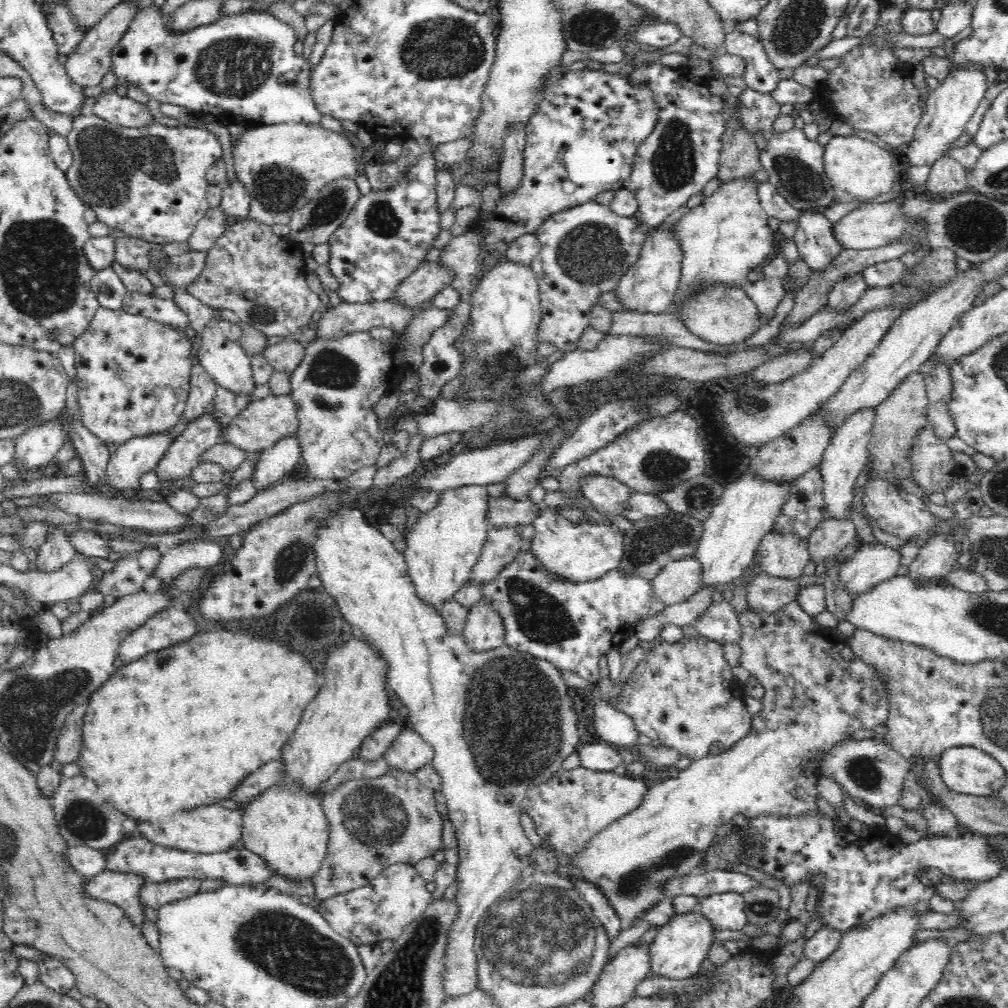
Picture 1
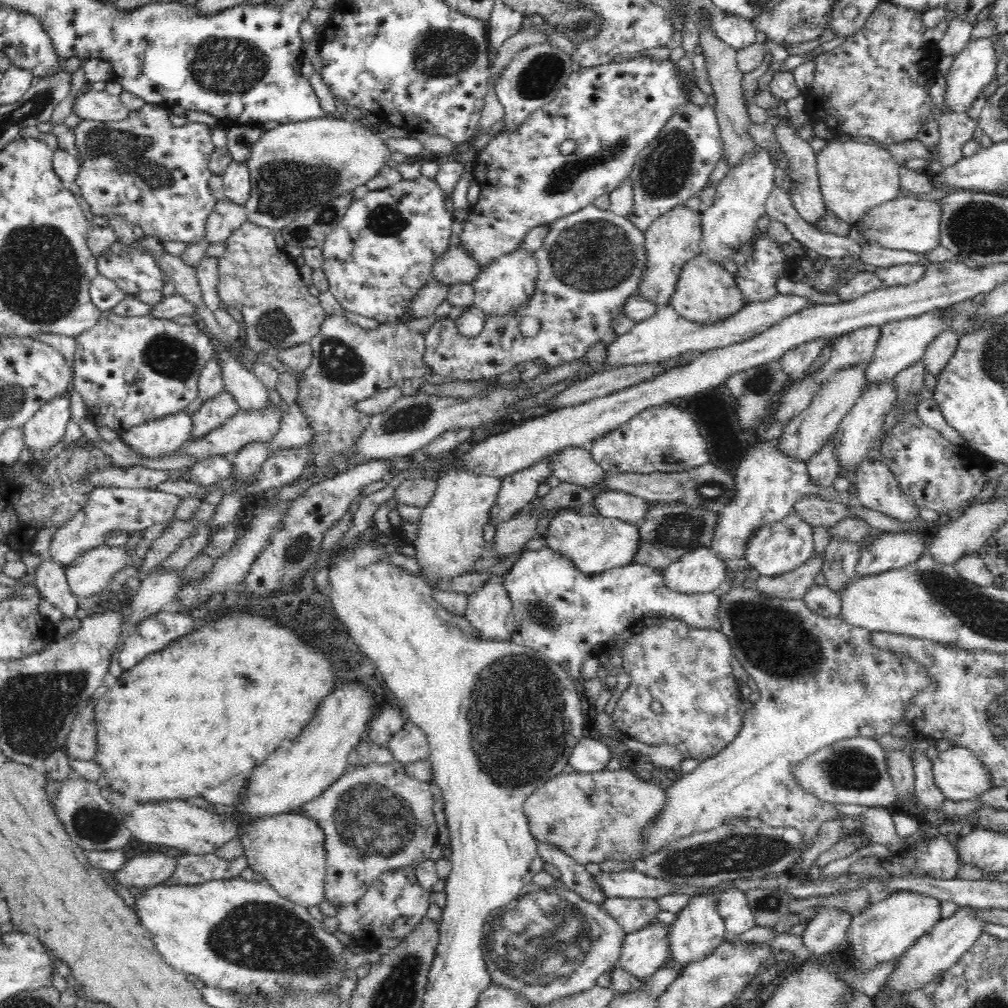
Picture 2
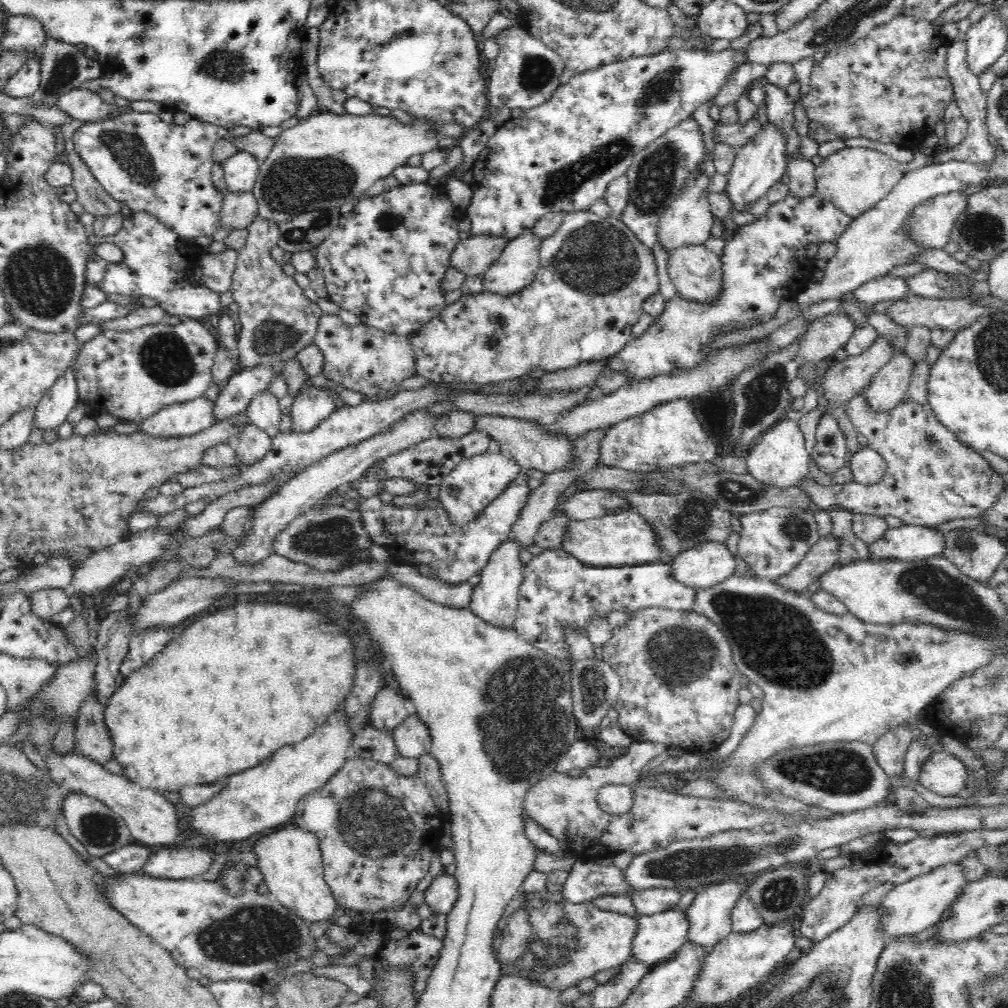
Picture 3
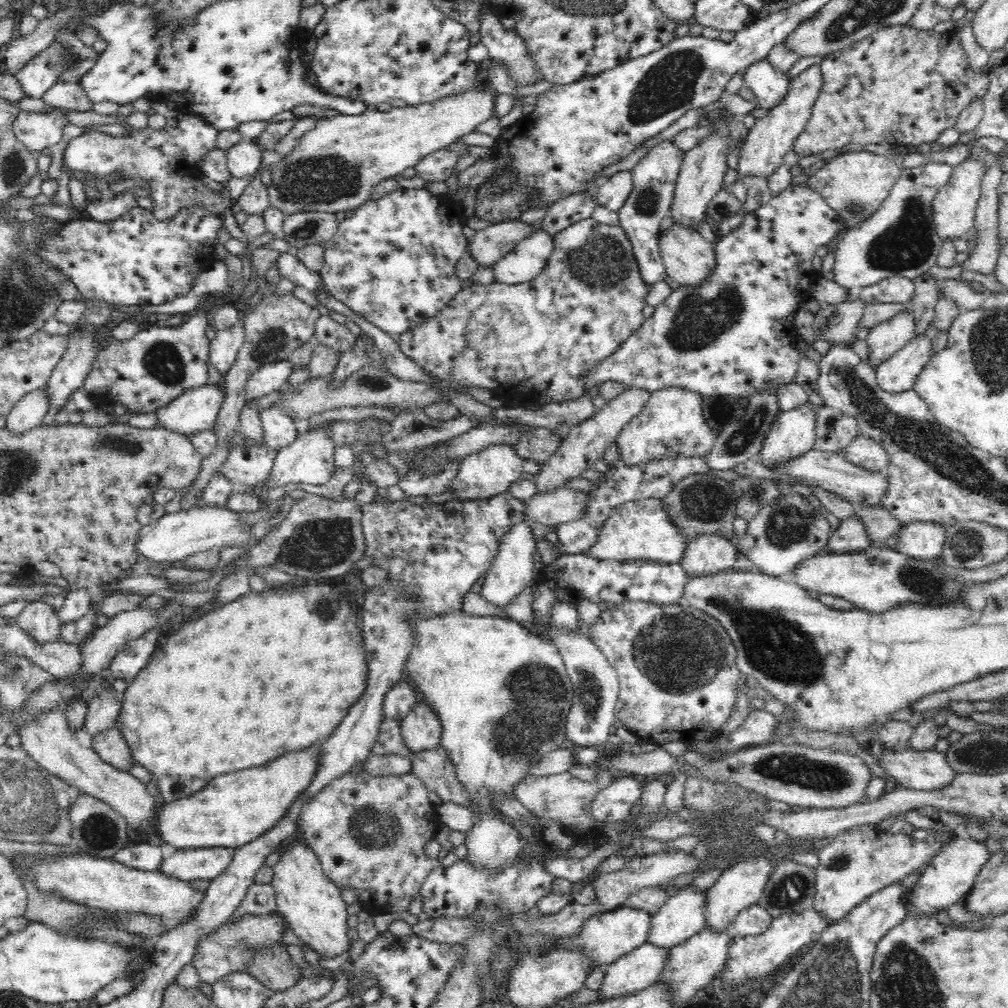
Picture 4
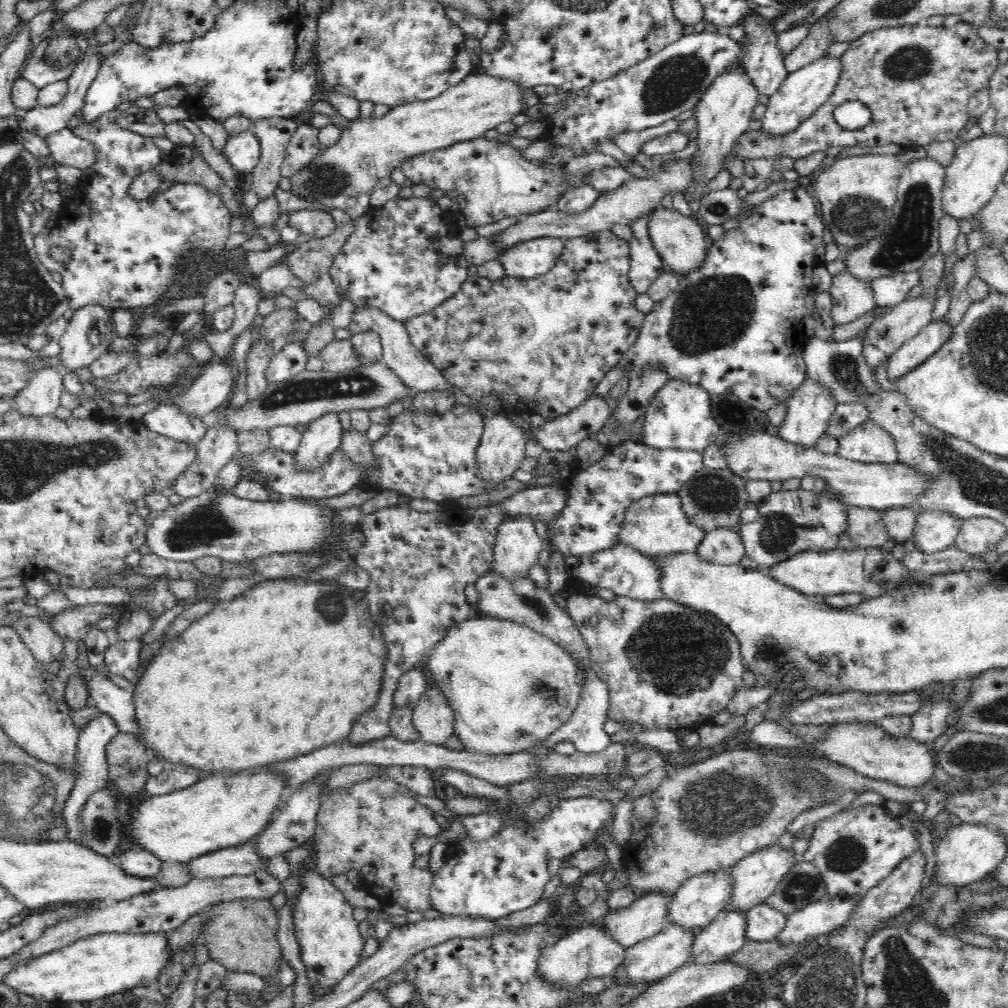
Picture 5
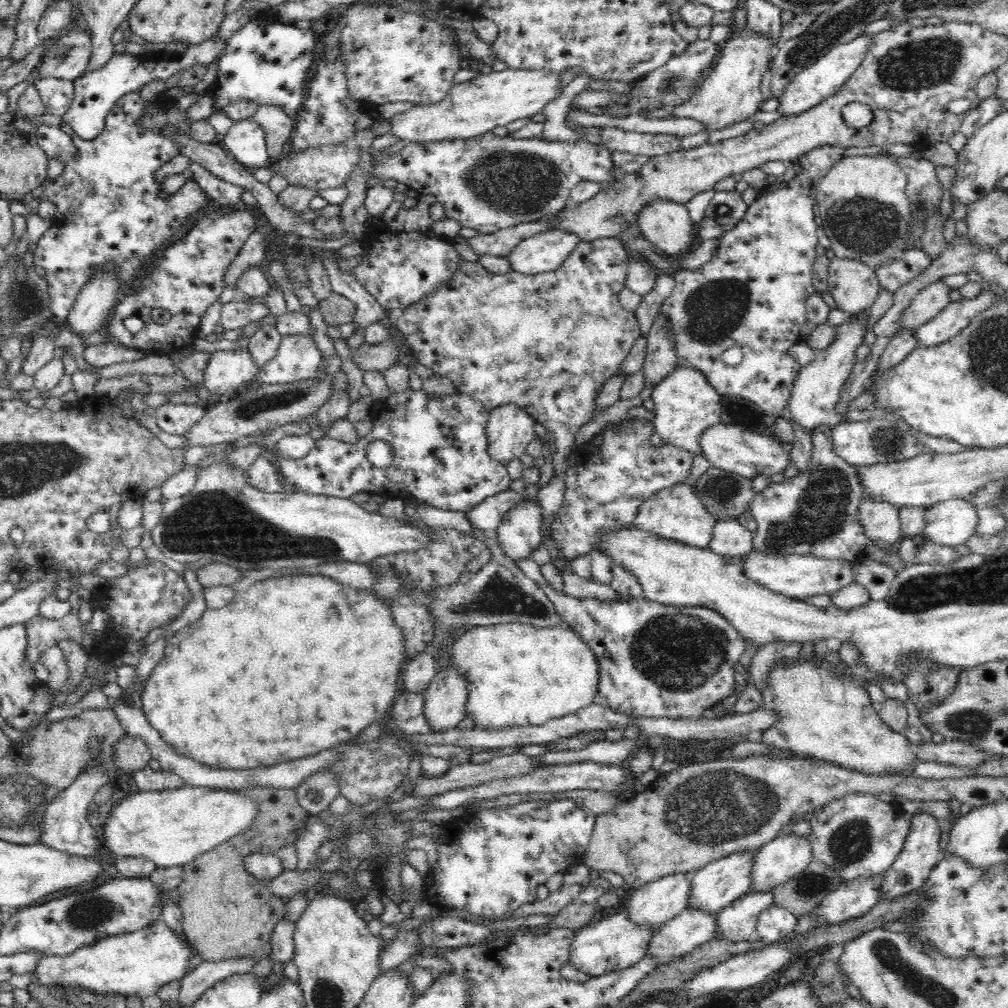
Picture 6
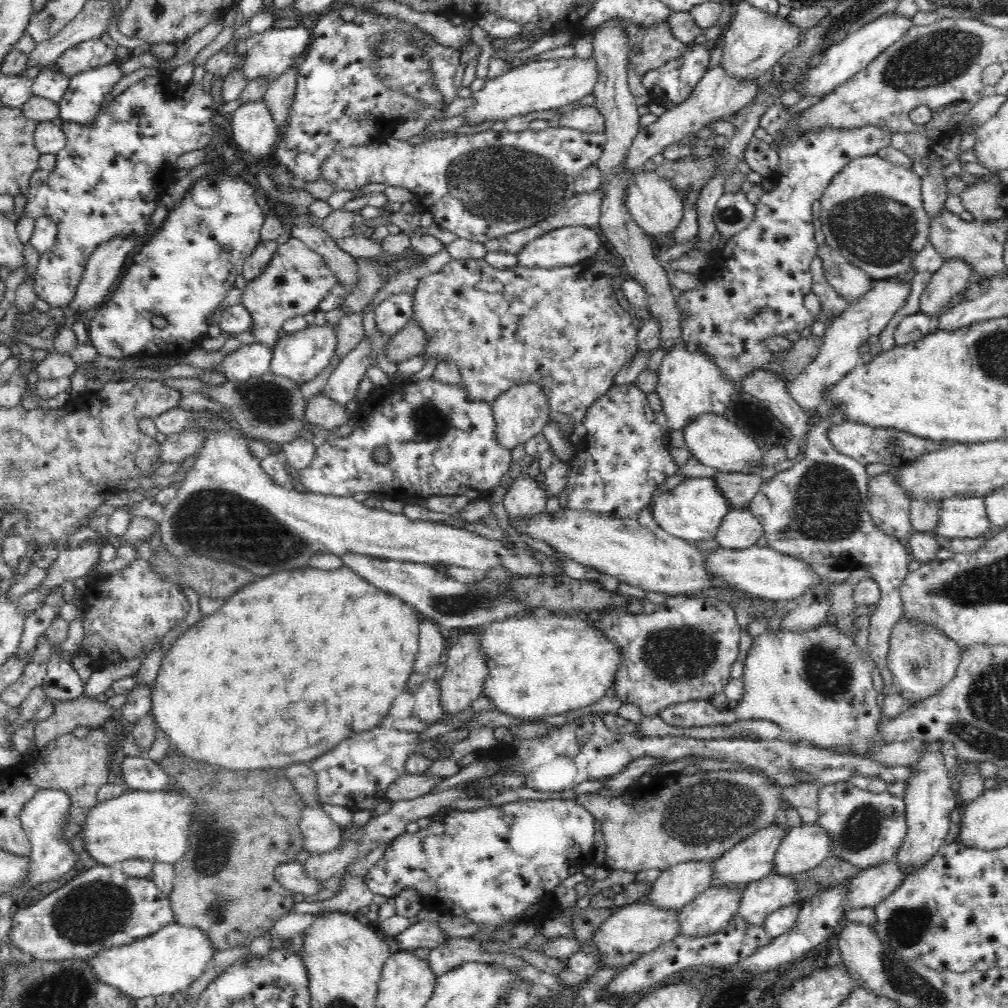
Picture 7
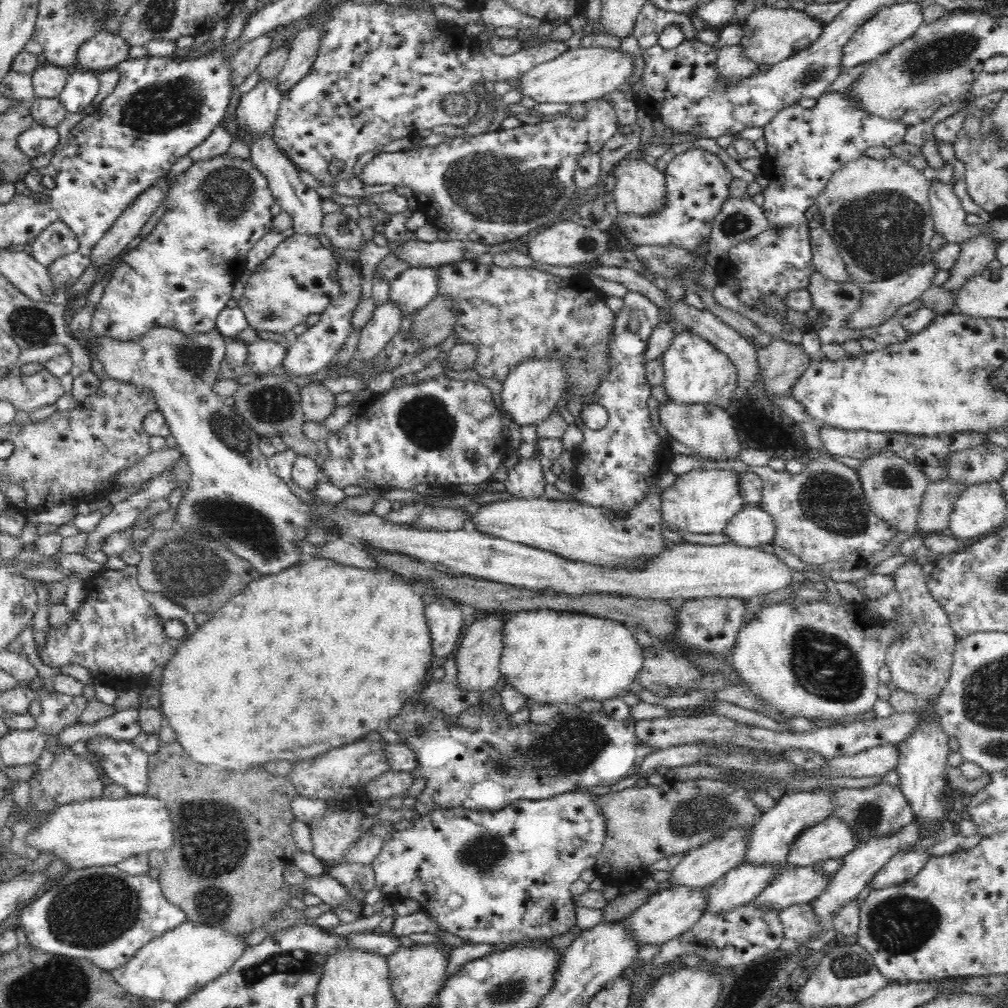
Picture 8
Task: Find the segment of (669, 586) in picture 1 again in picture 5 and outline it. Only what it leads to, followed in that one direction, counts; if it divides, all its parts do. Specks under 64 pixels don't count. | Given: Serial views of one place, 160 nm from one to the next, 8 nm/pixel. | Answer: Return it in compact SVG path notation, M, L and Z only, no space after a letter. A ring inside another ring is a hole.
M716 528L704 535L695 554L706 563L727 566L740 565L746 551L738 532L730 528Z

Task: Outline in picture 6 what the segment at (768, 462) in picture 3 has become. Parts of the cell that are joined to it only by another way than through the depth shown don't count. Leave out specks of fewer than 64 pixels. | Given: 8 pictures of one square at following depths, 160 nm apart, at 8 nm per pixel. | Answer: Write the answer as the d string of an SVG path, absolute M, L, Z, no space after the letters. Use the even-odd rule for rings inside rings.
M868 310L862 312L862 320L852 320L838 326L836 340L825 349L818 349L812 364L804 366L792 386L787 413L804 433L812 438L817 431L832 434L842 423L843 415L839 412L840 394L846 379L850 376L855 365L855 350L863 343L865 334L863 326L866 324Z

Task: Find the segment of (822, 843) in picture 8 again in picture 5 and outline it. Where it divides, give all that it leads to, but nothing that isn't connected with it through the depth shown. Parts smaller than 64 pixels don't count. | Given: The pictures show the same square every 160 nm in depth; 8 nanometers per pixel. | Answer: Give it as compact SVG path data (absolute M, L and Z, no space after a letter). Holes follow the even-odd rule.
M780 843L768 846L764 850L758 850L754 854L749 854L746 858L741 858L729 869L732 881L732 891L729 894L728 902L724 911L734 910L742 915L748 913L754 906L765 903L774 894L777 884L782 877L792 868L796 862L793 849L785 849Z

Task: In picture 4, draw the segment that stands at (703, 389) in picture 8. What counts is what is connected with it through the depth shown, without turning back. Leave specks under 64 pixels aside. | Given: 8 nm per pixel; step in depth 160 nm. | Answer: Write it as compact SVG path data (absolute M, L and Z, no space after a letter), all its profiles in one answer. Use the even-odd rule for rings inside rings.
M670 387L650 393L643 410L624 426L616 438L620 461L632 467L648 465L665 458L705 459L717 437L708 427L702 410L701 395L696 392Z

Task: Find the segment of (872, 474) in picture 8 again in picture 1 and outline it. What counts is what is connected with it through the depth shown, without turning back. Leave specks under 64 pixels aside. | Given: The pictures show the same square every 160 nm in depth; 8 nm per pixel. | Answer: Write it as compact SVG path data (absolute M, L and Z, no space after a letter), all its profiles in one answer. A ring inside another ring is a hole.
M761 571L747 587L749 610L770 616L797 600L798 579L778 578Z

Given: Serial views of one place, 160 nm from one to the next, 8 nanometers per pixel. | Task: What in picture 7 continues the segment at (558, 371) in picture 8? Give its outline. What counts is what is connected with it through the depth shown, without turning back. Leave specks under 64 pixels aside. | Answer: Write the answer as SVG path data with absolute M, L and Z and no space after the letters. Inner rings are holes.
M538 385L512 386L510 390L500 394L491 405L496 421L496 441L508 451L535 438L537 434L542 433L549 422L547 398Z

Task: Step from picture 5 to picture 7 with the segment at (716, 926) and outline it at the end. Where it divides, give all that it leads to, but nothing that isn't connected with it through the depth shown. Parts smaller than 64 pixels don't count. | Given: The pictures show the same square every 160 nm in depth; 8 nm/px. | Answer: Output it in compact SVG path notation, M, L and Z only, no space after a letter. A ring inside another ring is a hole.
M772 872L752 882L742 891L742 900L735 916L748 925L762 927L764 920L778 908L796 903L796 888L792 876L780 876Z

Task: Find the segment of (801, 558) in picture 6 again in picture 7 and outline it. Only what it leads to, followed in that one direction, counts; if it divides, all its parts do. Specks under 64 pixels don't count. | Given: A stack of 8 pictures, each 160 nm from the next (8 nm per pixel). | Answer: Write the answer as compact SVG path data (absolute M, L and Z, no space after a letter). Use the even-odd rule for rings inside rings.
M755 545L743 550L718 548L707 550L704 554L707 554L708 567L732 587L769 601L800 599L806 590L822 586L822 576L810 564L766 546Z

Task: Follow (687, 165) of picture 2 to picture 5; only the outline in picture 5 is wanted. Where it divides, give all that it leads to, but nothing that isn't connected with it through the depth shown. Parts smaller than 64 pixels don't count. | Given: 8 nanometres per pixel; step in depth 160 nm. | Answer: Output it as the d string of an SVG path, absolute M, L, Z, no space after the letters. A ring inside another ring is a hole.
M660 204L653 207L652 210L642 212L634 222L629 224L632 231L628 240L630 282L639 293L646 293L656 278L665 273L662 257L658 254L648 230L648 225L658 208L661 208Z

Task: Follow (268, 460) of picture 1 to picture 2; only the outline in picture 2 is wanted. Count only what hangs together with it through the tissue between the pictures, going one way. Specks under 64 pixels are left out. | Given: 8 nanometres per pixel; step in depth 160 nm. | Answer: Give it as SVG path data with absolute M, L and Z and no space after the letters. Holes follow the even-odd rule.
M296 402L287 406L283 424L276 437L268 444L269 456L290 450L303 450L311 444L312 430Z

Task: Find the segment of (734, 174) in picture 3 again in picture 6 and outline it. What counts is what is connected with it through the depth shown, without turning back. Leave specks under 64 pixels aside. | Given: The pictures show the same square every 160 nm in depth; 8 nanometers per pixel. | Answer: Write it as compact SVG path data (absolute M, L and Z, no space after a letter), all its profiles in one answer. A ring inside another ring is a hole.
M874 34L860 35L846 44L835 46L828 51L822 58L814 61L812 66L806 66L800 74L796 74L790 84L786 84L784 90L777 97L776 112L782 116L781 118L790 118L798 116L811 108L814 108L820 102L824 102L826 98L836 94L840 87L848 82L848 78L854 74L856 68L860 66L865 55L865 50L868 48L869 42Z

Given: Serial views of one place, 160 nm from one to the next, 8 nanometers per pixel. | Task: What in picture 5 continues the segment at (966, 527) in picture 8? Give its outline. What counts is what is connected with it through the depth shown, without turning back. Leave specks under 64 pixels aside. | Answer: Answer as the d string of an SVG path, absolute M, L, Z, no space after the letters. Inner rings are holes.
M920 513L914 523L913 546L924 554L933 554L949 548L955 541L962 520L949 514Z

